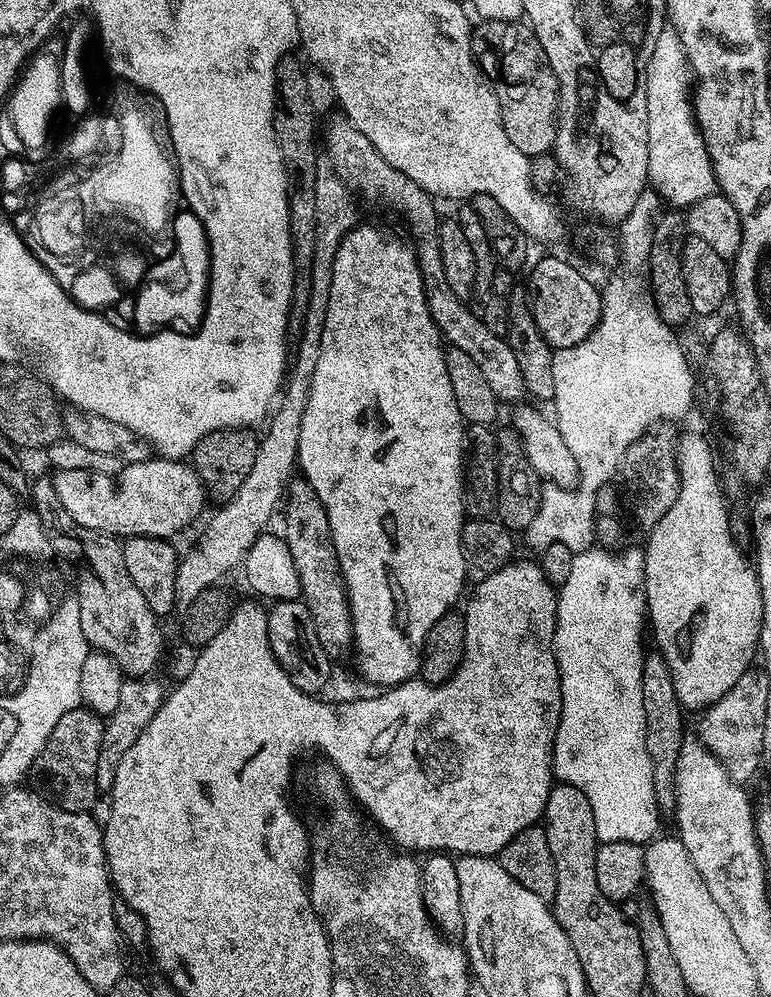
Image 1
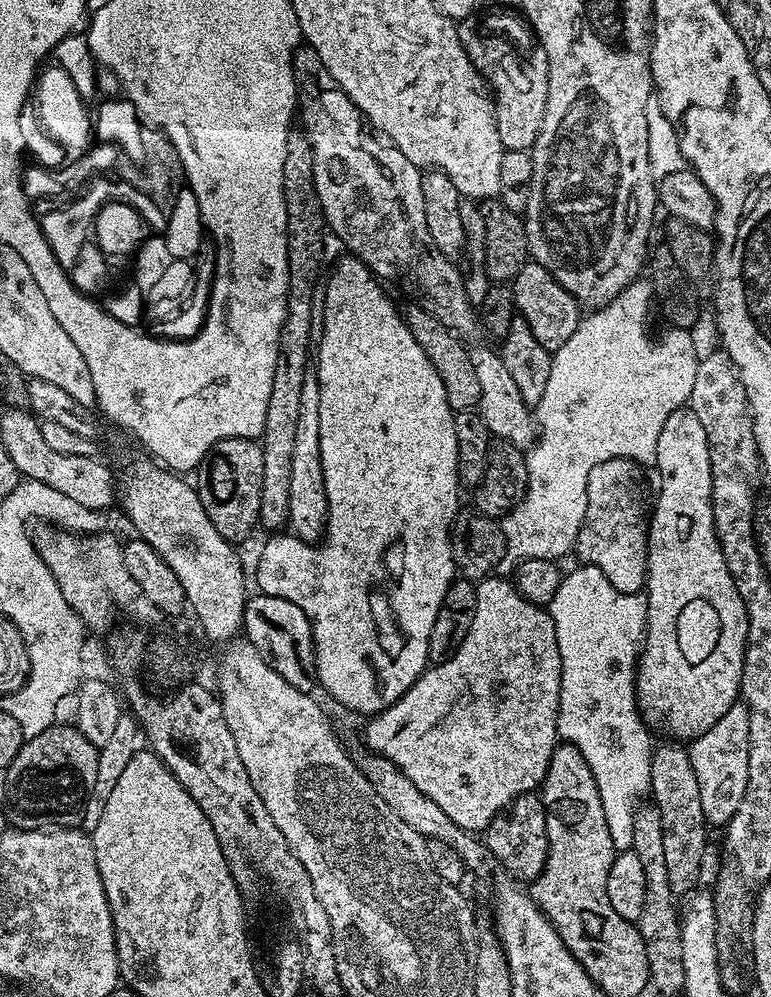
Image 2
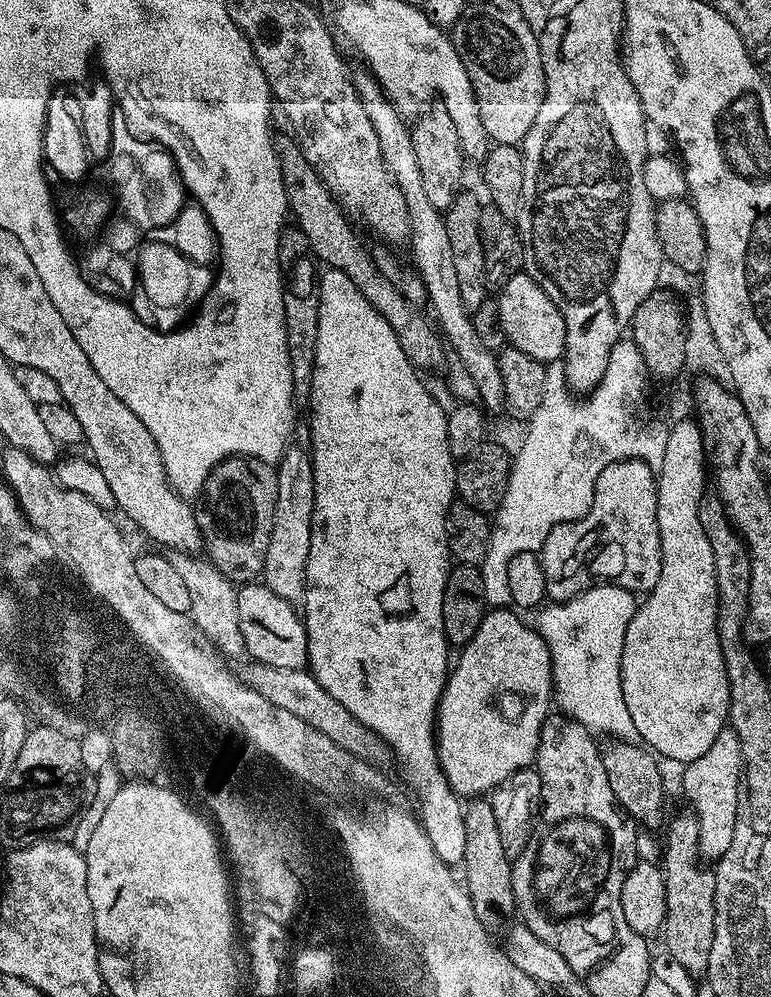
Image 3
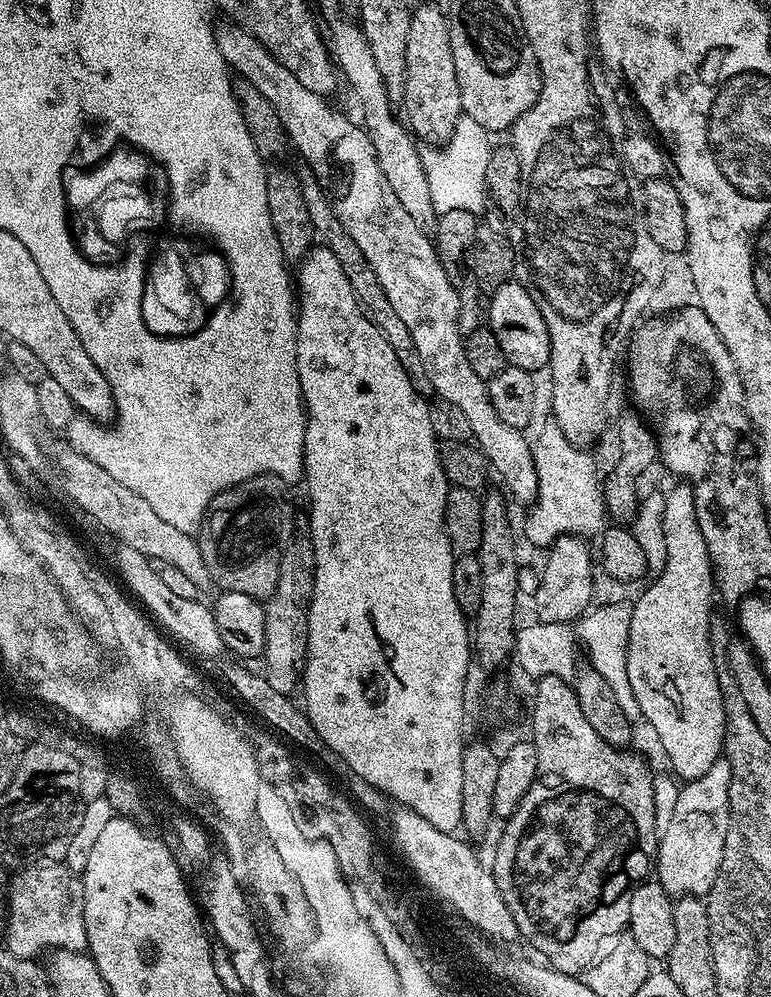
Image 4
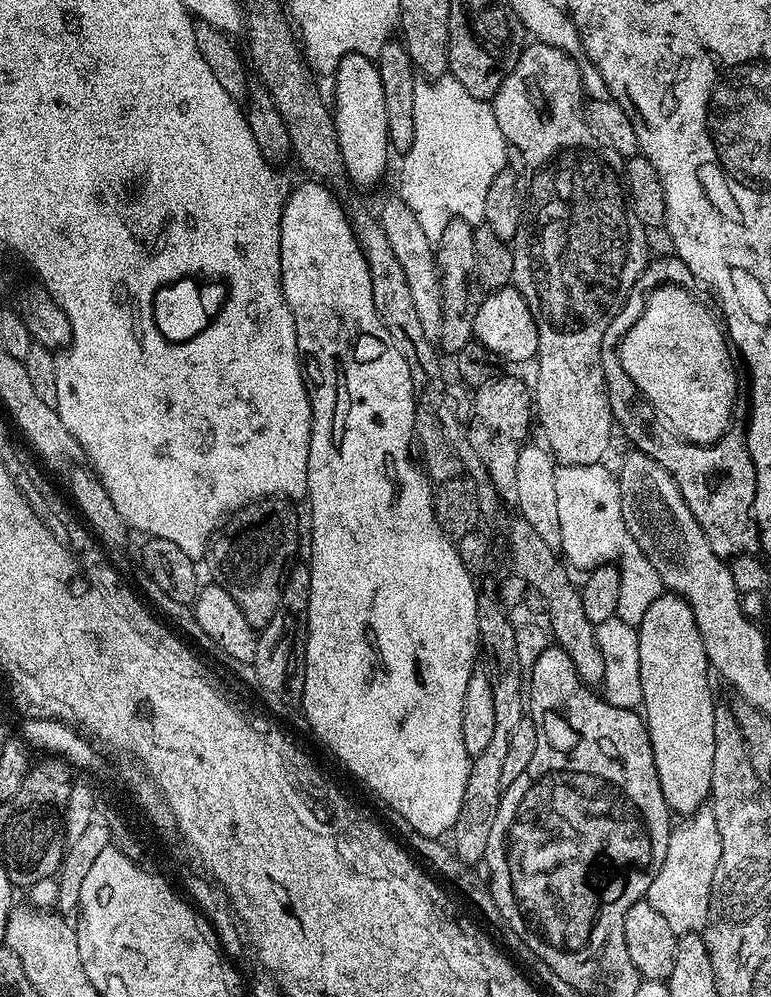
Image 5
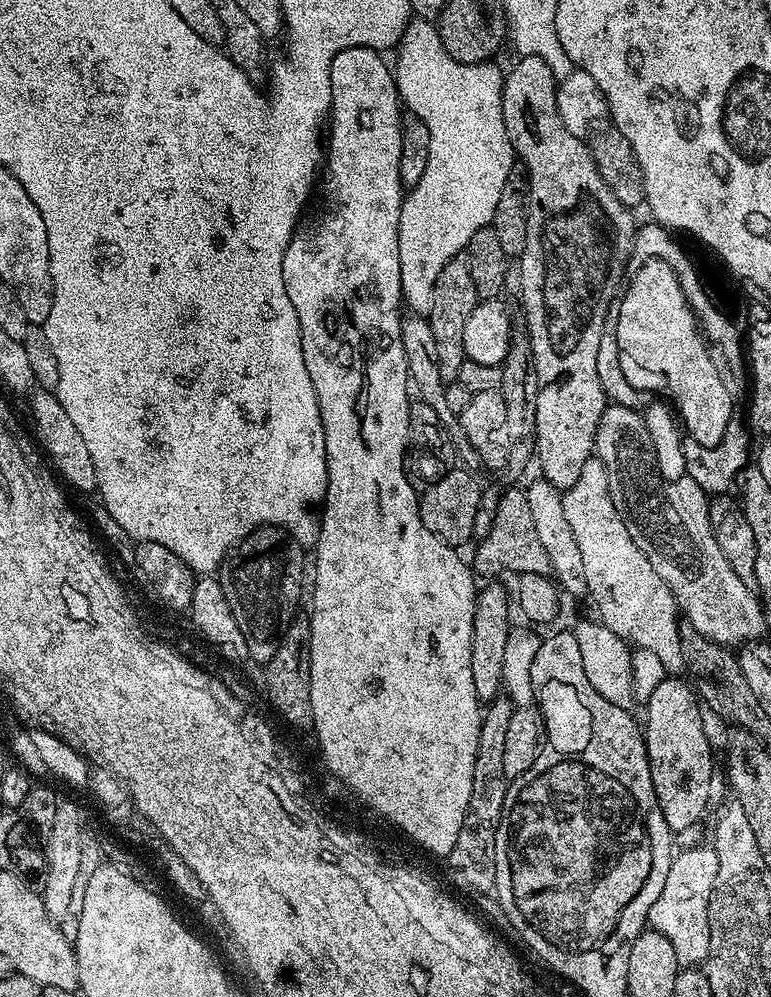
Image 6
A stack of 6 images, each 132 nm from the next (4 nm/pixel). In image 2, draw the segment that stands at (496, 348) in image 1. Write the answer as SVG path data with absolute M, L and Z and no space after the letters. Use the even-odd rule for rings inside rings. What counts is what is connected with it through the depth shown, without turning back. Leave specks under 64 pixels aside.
M301 46L295 49L294 67L298 81L298 92L302 97L302 107L299 109L299 112L301 111L300 120L304 123L304 125L302 125L302 131L304 135L307 136L310 146L314 150L314 190L318 190L318 202L324 211L325 225L327 225L331 231L333 228L333 230L340 235L341 242L348 247L345 249L347 249L351 255L358 257L381 281L387 282L389 285L391 285L390 283L397 284L406 295L412 296L408 298L418 302L420 307L425 308L434 318L438 318L438 322L442 322L442 326L446 326L450 331L455 332L457 336L469 338L468 336L474 335L476 328L478 332L478 312L470 302L470 298L464 289L464 276L462 272L456 269L457 265L444 257L438 250L438 246L434 246L434 238L430 238L430 230L426 227L426 202L422 202L422 182L424 178L421 169L417 168L414 162L410 162L410 158L406 158L406 154L402 154L402 150L398 150L392 144L381 139L379 135L369 131L366 127L364 117L360 115L360 112L354 106L354 102L340 89L338 82L334 82L330 70L320 61L318 54L313 48Z

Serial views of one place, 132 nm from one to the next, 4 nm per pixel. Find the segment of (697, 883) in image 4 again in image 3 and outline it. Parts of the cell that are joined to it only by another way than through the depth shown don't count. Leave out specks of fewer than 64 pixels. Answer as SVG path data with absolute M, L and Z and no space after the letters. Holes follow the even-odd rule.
M725 726L720 731L702 758L694 758L683 765L687 807L698 817L698 847L705 861L720 860L722 854L730 850L730 842L734 838L734 822L738 818L743 766L742 746L738 742L738 734L731 726Z

